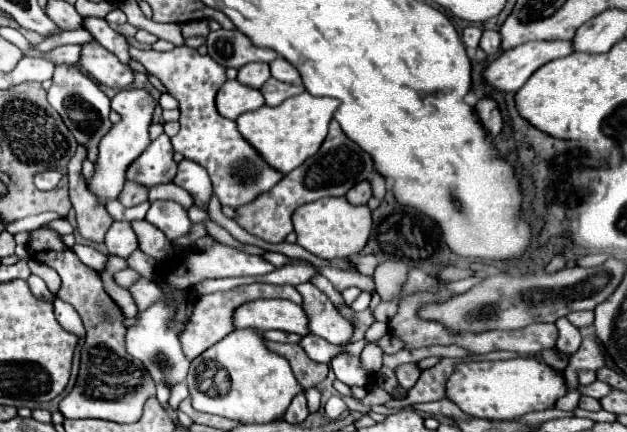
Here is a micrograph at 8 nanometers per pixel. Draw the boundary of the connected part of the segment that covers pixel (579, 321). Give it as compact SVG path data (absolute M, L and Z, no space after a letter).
M571 312L571 314L567 314L567 320L577 328L591 326L593 324L593 312Z

